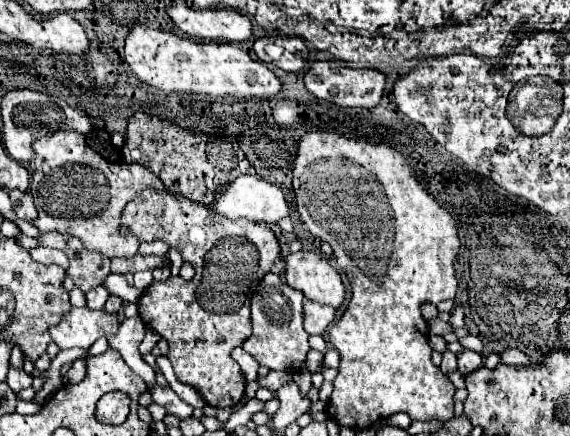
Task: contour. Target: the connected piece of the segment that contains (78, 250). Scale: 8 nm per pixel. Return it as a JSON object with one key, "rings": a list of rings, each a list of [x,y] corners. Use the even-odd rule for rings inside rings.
{"rings":[[[39,232],[39,246],[54,246],[68,254],[70,270],[68,276],[76,282],[84,292],[104,284],[104,278],[110,274],[110,258],[100,252],[90,252],[82,246],[82,242],[68,234],[58,232]]]}

